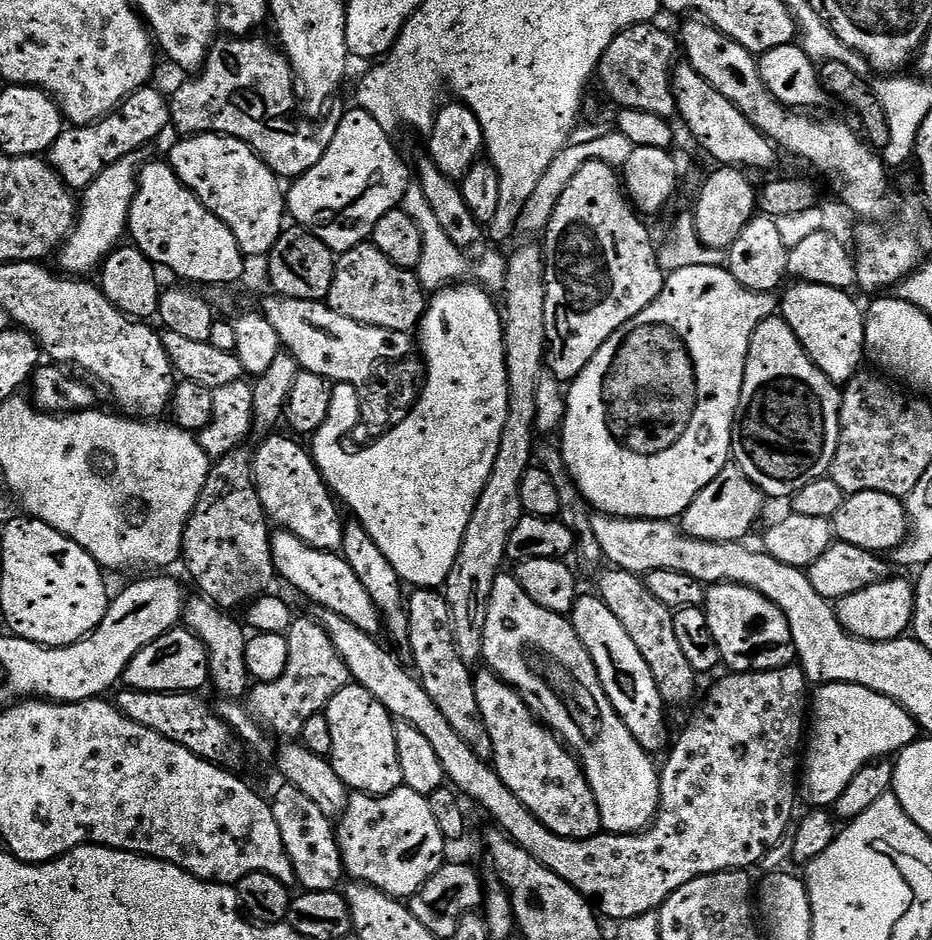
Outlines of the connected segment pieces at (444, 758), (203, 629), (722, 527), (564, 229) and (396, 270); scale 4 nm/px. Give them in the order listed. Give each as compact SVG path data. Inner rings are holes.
M325 608L319 609L318 622L326 634L330 634L330 642L334 642L334 650L338 650L342 662L346 662L349 677L358 686L370 690L370 694L374 694L374 698L378 698L378 702L382 702L382 706L386 706L399 723L414 726L418 734L429 740L434 754L438 754L438 762L442 762L447 783L461 797L469 796L492 819L491 823L505 832L515 844L522 846L526 854L538 858L542 866L554 870L558 878L570 882L578 894L594 905L601 917L609 916L613 922L636 919L647 912L655 913L664 905L666 898L674 894L674 890L686 886L686 882L694 882L694 878L713 876L716 872L755 869L761 858L781 843L779 840L792 820L792 811L796 808L798 769L802 764L802 745L806 740L806 713L810 708L810 681L799 666L769 672L737 672L718 681L700 717L677 740L675 737L667 753L668 761L664 768L662 764L659 769L660 809L656 811L656 819L650 827L631 836L601 834L591 836L589 840L575 840L562 838L550 831L512 793L510 786L502 782L495 767L478 758L470 746L458 738L458 733L451 728L450 722L446 722L442 710L434 706L419 679L400 665L395 651L389 650L383 643L380 645L373 633L358 630L354 622L346 622L346 618Z
M207 598L189 599L184 606L182 617L183 627L201 640L208 651L208 671L210 673L211 687L216 687L224 698L240 698L249 691L250 677L246 670L246 628L235 620L235 615L229 614L225 609L216 607Z
M729 463L716 477L705 486L690 502L682 517L682 531L690 538L702 542L719 544L738 544L747 541L752 527L760 520L766 497L760 492L746 474L735 464Z
M590 160L586 162L578 174L575 174L571 179L570 186L567 186L563 191L562 198L558 199L553 216L542 236L542 247L546 257L546 274L544 275L546 278L546 342L548 343L546 368L557 380L571 382L576 379L578 374L582 374L582 370L586 370L590 358L594 358L594 354L598 354L598 350L602 350L606 338L610 338L610 334L614 334L622 326L626 326L626 322L630 322L630 318L642 314L642 310L646 310L646 306L650 306L654 302L654 298L658 298L658 294L664 288L666 272L660 267L657 245L655 243L652 245L652 236L648 233L648 228L643 222L645 223L630 203L622 187L622 180L617 169L602 161Z
M365 242L358 245L357 248L351 248L337 259L334 282L330 286L330 294L326 303L338 314L346 318L354 318L354 322L359 324L411 333L424 318L426 307L426 296L424 300L424 295L426 295L426 289L420 283L419 275L415 271L394 266L394 262L390 262L390 258L386 258L386 254L382 254L382 250L378 250L375 244Z

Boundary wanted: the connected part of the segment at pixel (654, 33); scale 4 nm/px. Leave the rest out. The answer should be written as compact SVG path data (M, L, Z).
M655 23L631 24L622 30L602 54L598 81L617 109L646 110L646 114L658 114L672 120L677 115L672 73L678 63L678 40L673 33L671 36L656 27Z

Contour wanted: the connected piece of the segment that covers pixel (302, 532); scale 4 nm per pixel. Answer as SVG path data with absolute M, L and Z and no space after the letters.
M269 435L265 439L269 440L260 449L255 449L252 458L252 477L264 513L277 529L294 534L311 548L336 552L344 543L344 524L333 493L320 476L311 451L305 445L303 448L299 439L287 440L276 435Z

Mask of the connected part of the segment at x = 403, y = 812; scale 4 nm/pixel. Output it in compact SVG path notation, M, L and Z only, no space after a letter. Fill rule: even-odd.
M403 786L385 796L367 796L365 792L352 792L348 797L348 808L335 829L345 873L352 876L353 881L370 884L379 892L395 896L401 902L411 898L446 862L446 841L442 830L438 830L438 822L434 822L428 797Z

